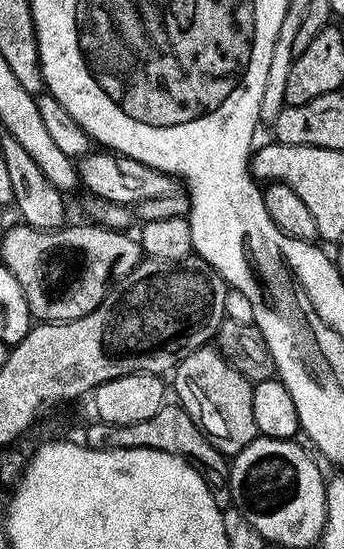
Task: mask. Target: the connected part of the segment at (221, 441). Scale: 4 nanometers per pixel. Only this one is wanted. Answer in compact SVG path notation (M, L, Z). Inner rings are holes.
M216 347L196 348L187 354L187 358L177 363L171 379L172 391L173 388L177 391L176 403L187 410L222 457L236 456L257 439L259 433L255 426L253 384L239 370L235 370Z

